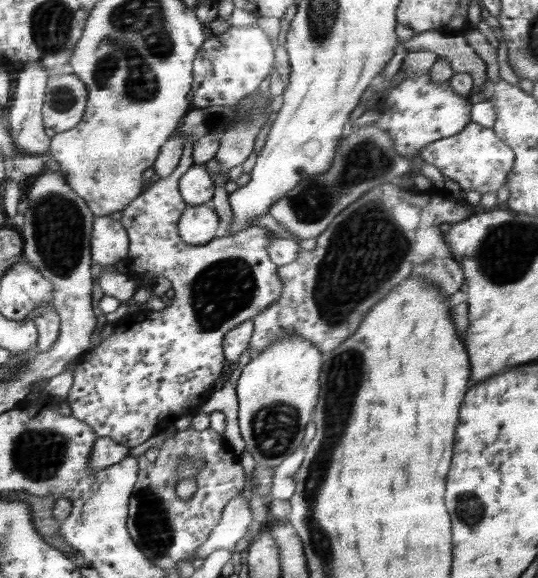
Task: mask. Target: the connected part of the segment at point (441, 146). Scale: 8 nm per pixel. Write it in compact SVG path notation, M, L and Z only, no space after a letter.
M471 121L458 135L436 140L424 147L419 158L440 169L443 176L449 176L458 182L463 192L477 190L484 194L497 193L500 187L507 184L508 176L515 166L514 154L511 145L507 145L499 139L498 134L494 134L494 128L484 128Z

